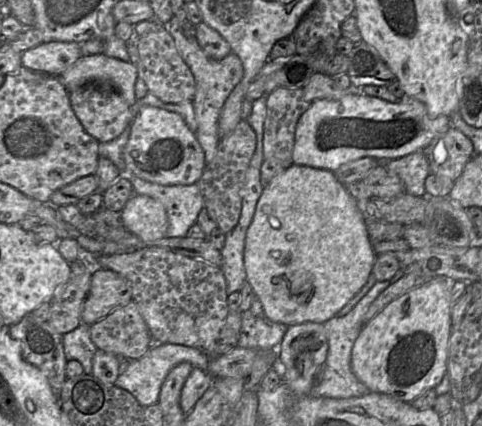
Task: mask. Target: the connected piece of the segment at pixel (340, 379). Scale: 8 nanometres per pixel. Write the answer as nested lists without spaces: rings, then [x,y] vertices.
[[[401,269],[391,279],[376,282],[356,306],[345,316],[334,316],[323,323],[328,339],[328,352],[323,365],[317,370],[317,374],[324,373],[323,379],[314,384],[310,390],[312,397],[328,397],[335,399],[347,399],[360,397],[369,392],[368,388],[355,376],[351,369],[351,354],[353,345],[363,327],[363,318],[373,301],[390,285],[404,277]]]

